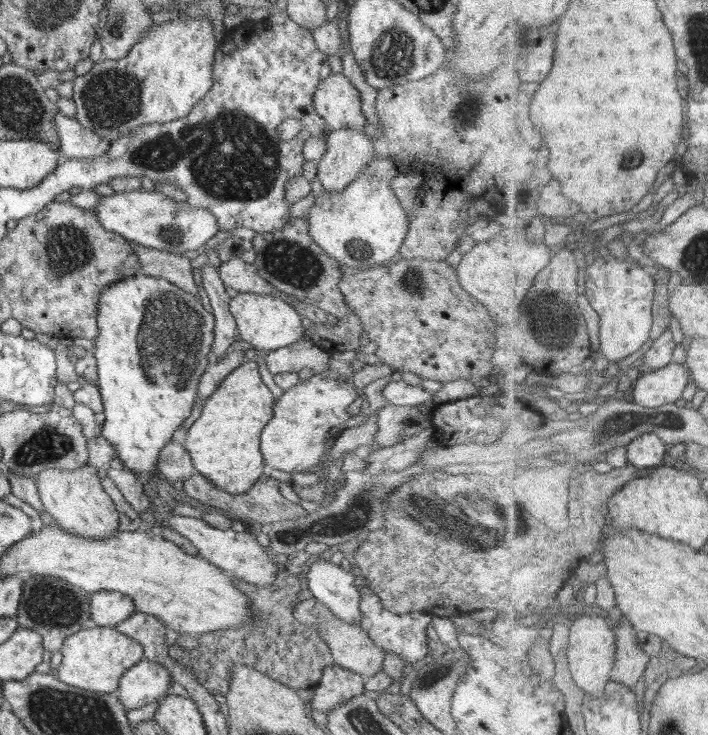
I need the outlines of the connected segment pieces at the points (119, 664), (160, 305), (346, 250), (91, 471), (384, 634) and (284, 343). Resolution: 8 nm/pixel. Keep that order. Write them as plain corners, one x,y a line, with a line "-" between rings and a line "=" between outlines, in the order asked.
114,627
79,630
66,637
60,650
62,662
58,668
59,679
67,685
85,691
115,694
124,672
144,658
144,649
136,639
130,638
=
138,272
137,275
132,275
122,280
117,280
115,283
108,285
98,297
98,310
97,310
97,327
98,334
94,339
96,344
96,351
93,354
97,360
97,387
99,388
101,399
103,402
103,412
105,421
101,426
101,435
107,440
110,446
115,448
117,457
119,458
120,465
126,466
130,470
139,473
148,473
150,475
160,474
158,472
158,458
162,448
168,444
172,437
176,437
181,433
181,424
190,416
192,407
195,403
197,396
197,386
199,378
206,370
208,365
208,354
210,354
211,346
214,342
214,325
216,324
215,316
208,312
202,305
202,301
195,297
192,293
185,291
183,288
177,287
165,278
158,278
153,276
146,276
=
382,162
370,163
342,192
324,190
315,199
307,216
309,235
339,265
363,270
398,254
408,232
408,217
390,188
390,180
396,174
=
89,464
76,470
61,471
60,468
46,468
35,480
36,489
45,510
56,524
70,532
87,539
105,539
118,532
119,516
110,496
106,494
98,478
97,469
=
362,586
360,590
359,609
364,619
366,619
367,633
370,639
374,641
385,652
395,652
405,664
409,663
415,665
418,662
426,659
429,655
428,652
428,637
426,637
426,625
431,623
433,619
432,614
423,613
422,611
408,612
401,615
394,614
383,607
380,598
374,594
370,588
=
238,293
231,298
229,311
235,318
240,338
255,349
273,351
290,346
302,339
305,330
301,314
284,297

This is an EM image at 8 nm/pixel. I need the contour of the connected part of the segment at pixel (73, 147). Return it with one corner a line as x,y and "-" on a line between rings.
62,113
54,118
55,131
59,136
61,154
66,159
91,159
104,154
111,147
111,142
98,136
92,129
84,128
73,117

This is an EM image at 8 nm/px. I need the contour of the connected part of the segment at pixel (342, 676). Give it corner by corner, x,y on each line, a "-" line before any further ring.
339,664
325,665
323,675
310,701
313,710
326,712
340,706
345,701
366,693
365,677
349,671

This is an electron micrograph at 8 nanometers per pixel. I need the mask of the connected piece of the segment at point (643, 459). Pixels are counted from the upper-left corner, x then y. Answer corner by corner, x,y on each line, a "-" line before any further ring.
651,432
639,436
628,448
632,465
658,468
664,464
670,445
657,432

